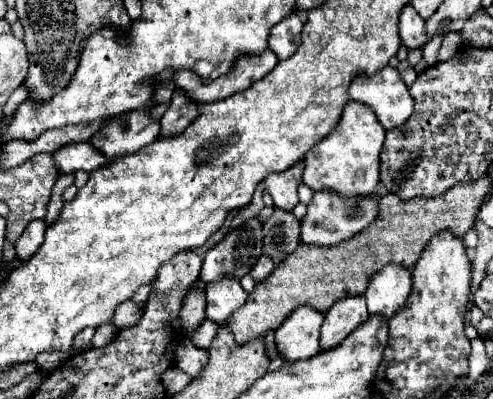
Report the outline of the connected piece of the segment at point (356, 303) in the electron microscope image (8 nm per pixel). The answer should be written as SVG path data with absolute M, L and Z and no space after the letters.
M350 296L350 300L340 300L326 312L326 320L320 330L320 352L332 350L350 332L368 320L364 296Z

